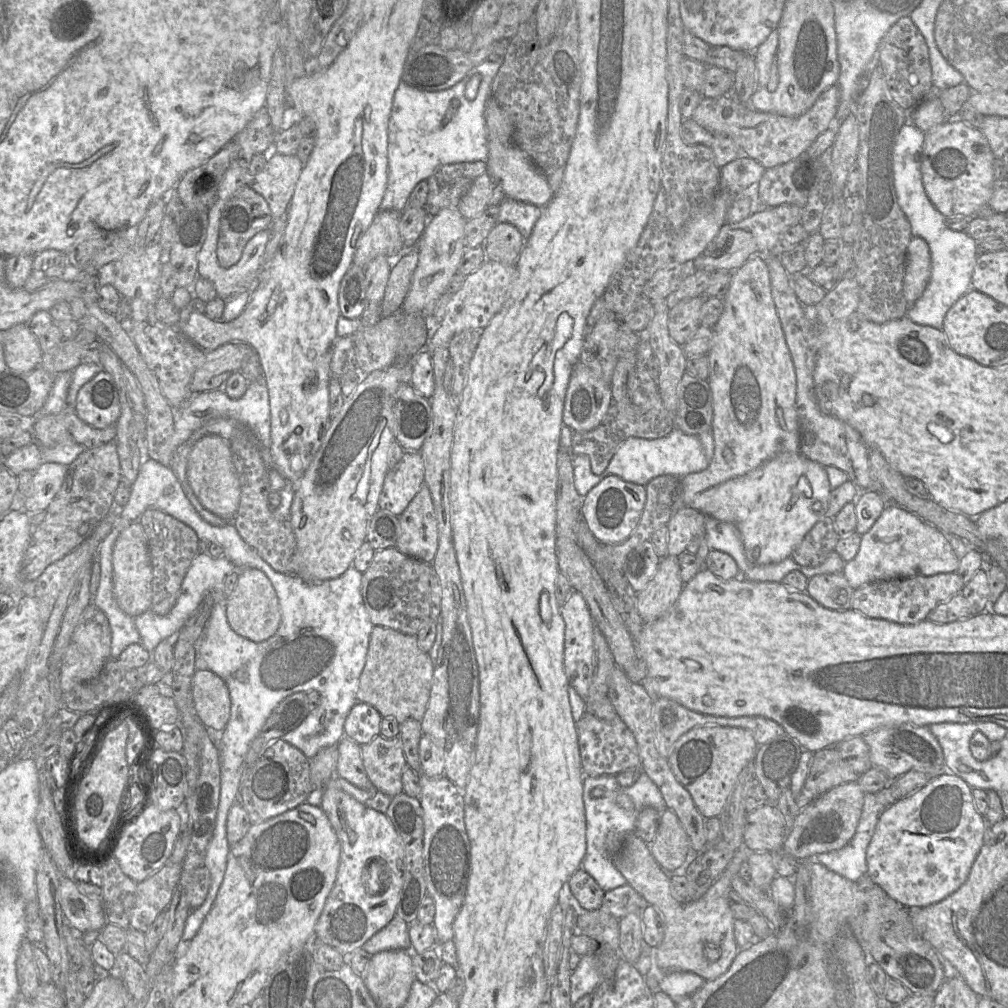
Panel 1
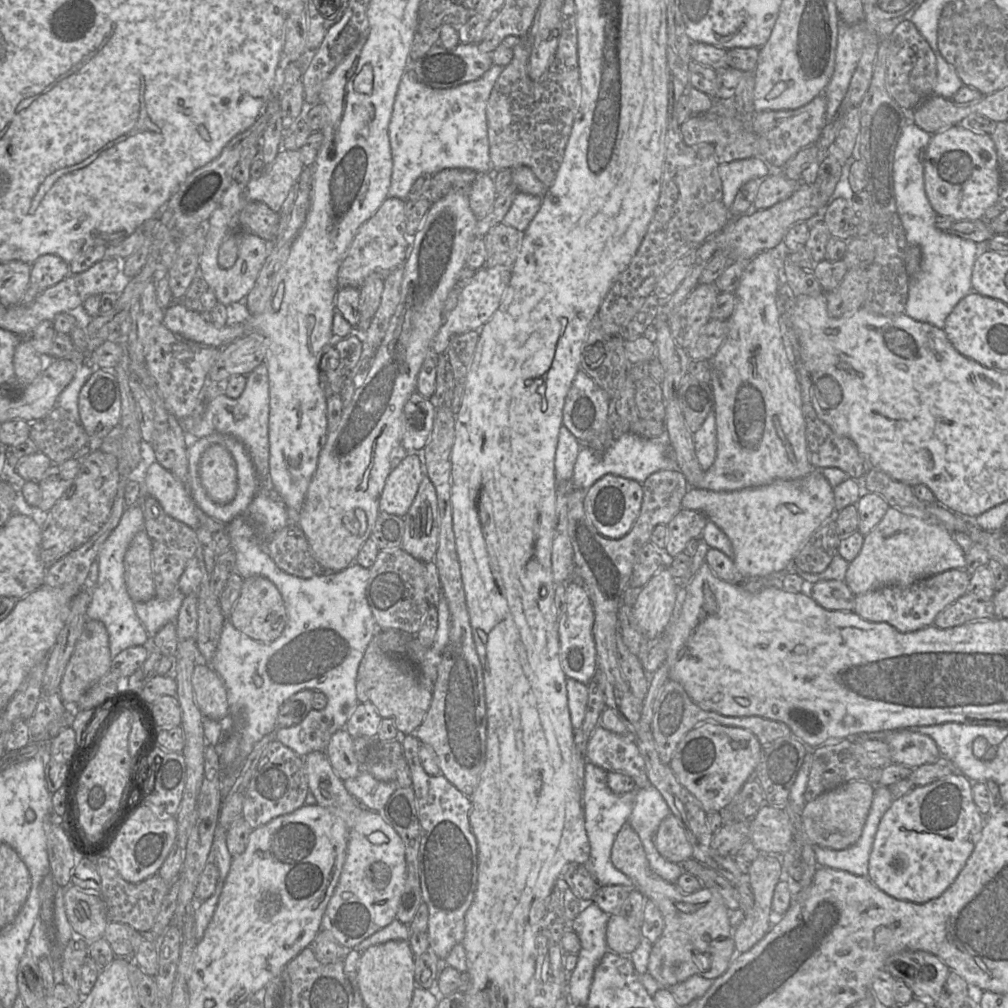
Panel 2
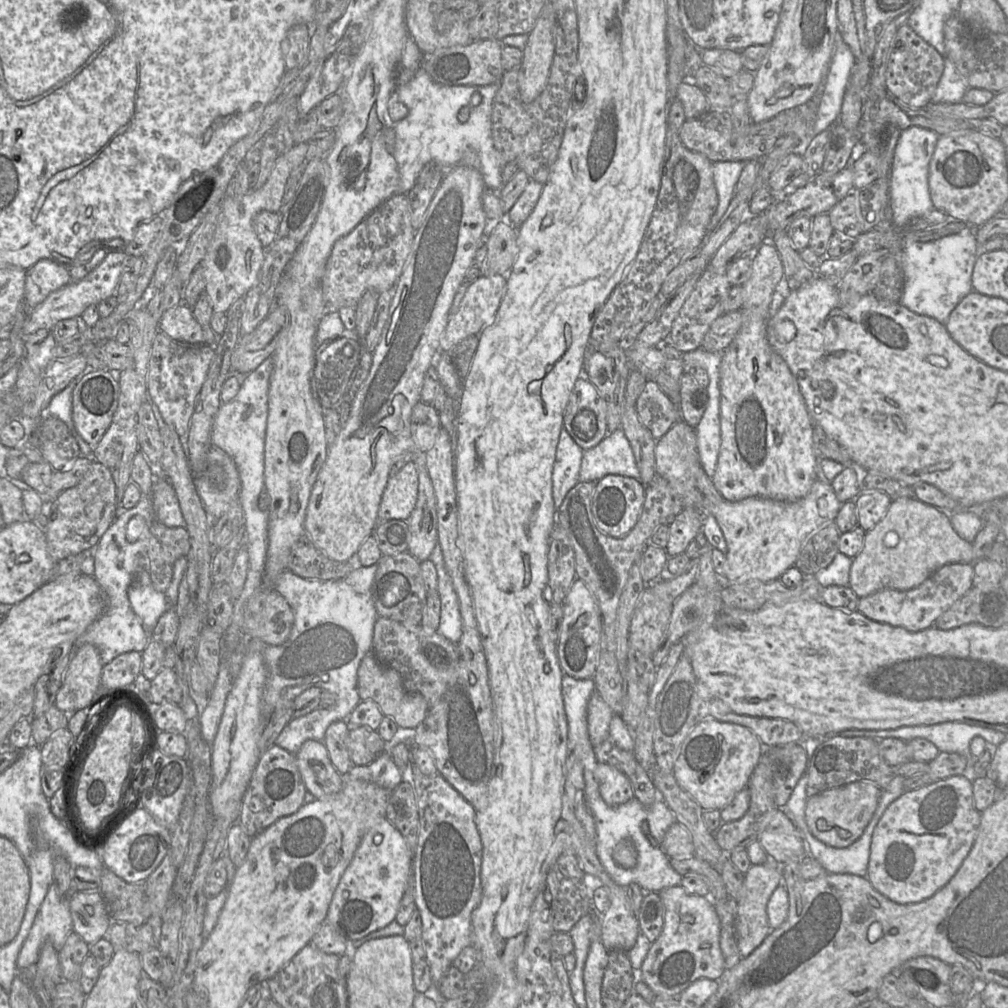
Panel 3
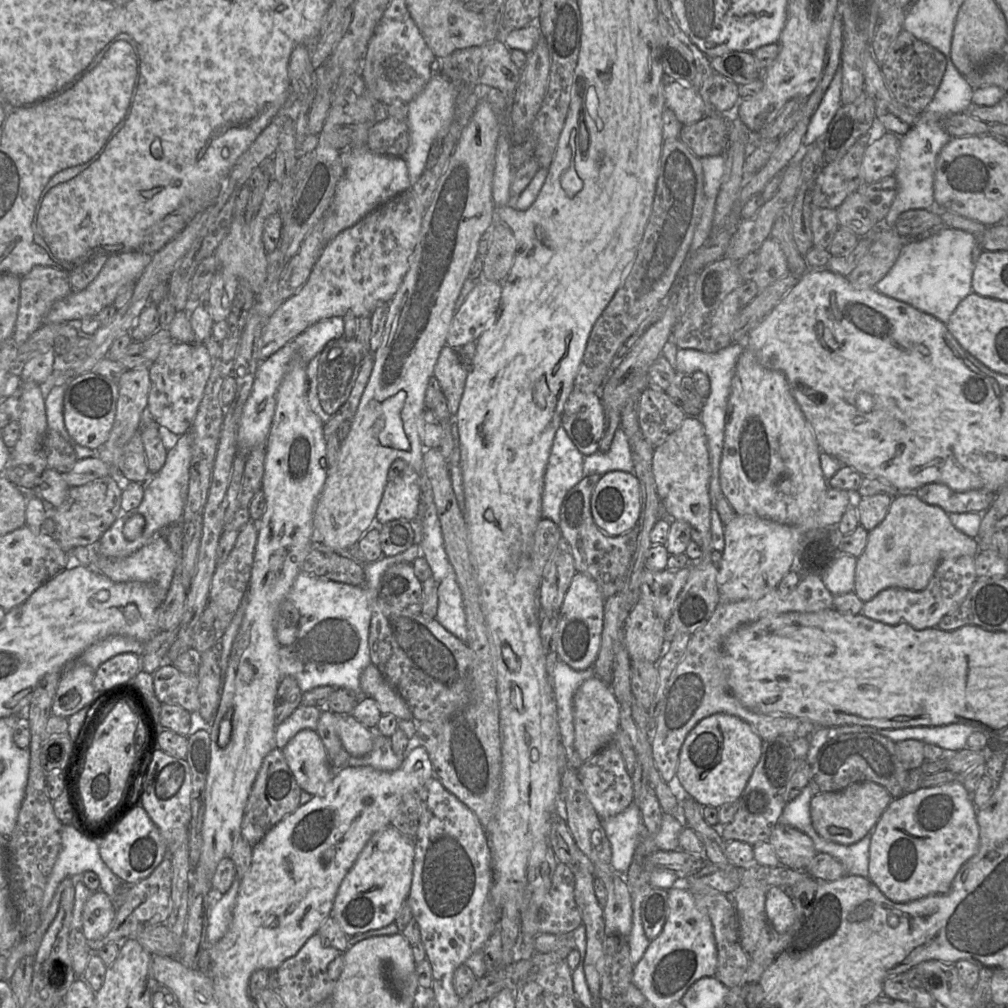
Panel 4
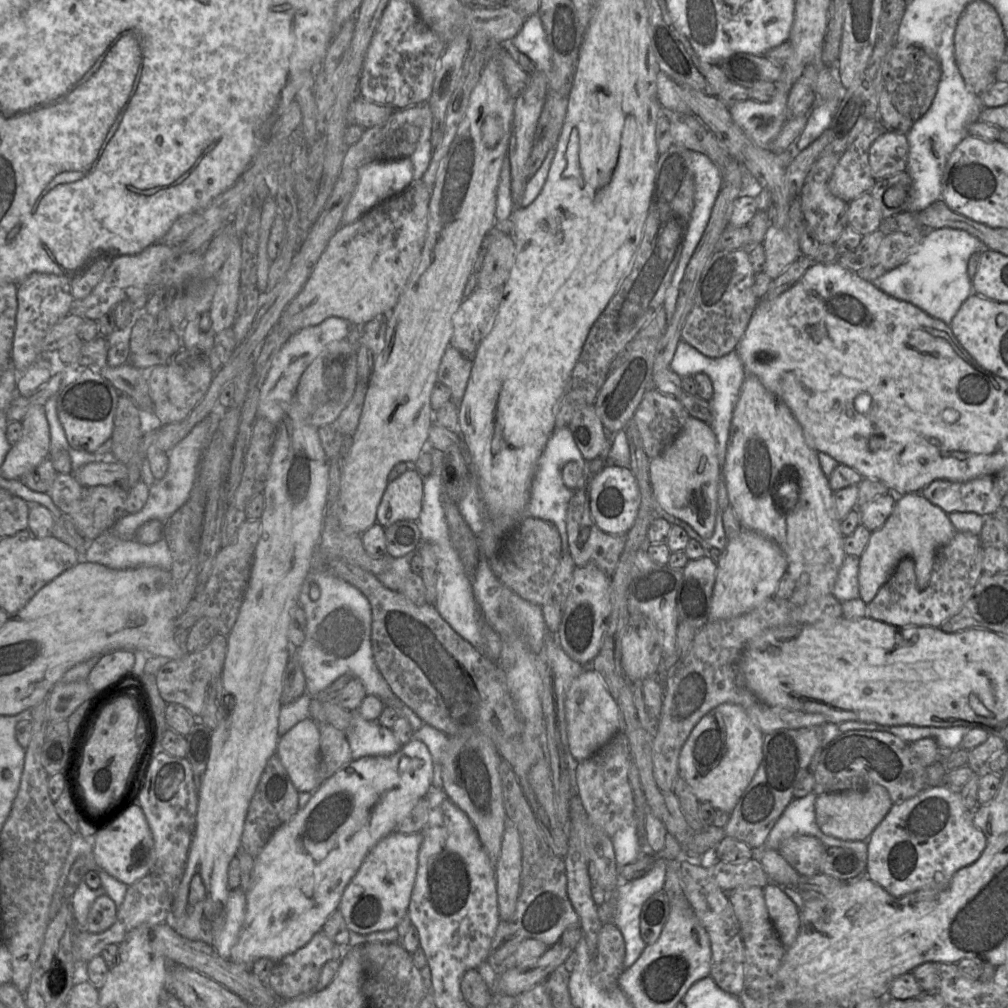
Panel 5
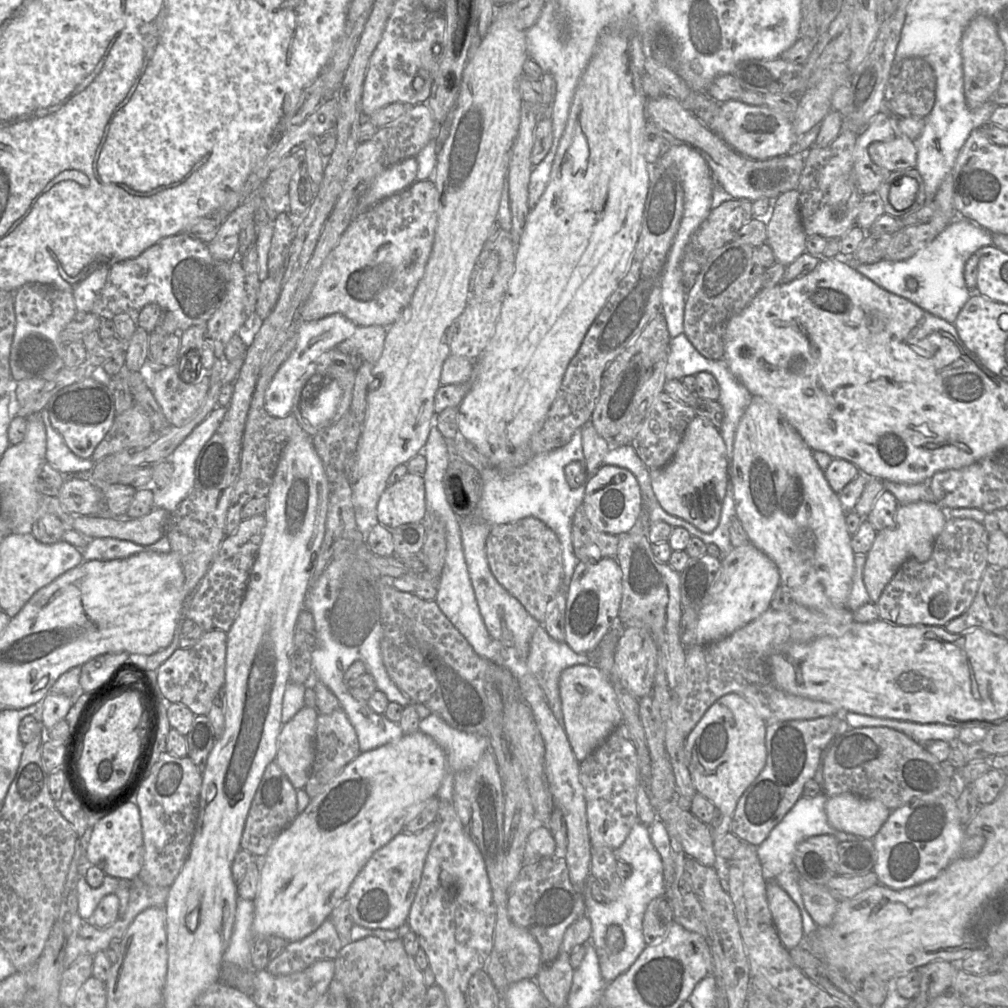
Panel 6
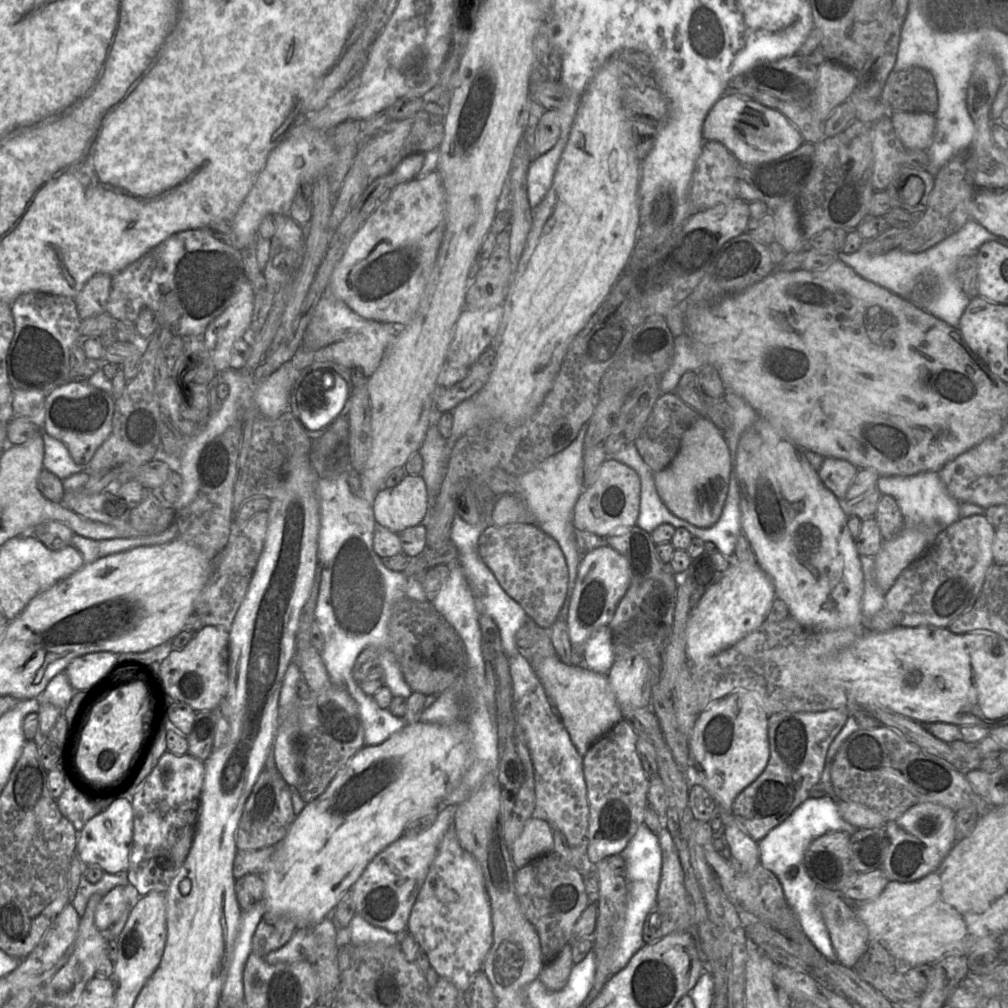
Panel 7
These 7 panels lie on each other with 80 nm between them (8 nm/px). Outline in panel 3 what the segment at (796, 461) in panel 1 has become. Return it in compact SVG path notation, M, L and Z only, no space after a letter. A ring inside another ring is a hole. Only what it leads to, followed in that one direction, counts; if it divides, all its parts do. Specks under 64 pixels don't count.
M821 476L808 494L793 502L748 497L737 502L713 504L703 499L701 509L712 514L727 544L725 582L742 584L750 580L777 580L795 562L807 540L826 524L835 521L841 508L831 484Z

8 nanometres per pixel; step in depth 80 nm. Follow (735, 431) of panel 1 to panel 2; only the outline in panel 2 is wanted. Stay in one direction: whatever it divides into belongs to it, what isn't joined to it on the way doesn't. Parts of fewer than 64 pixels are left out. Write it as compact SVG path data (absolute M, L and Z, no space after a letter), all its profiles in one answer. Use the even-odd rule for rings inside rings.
M775 248L756 255L745 263L740 284L734 292L735 308L727 320L727 336L710 360L714 412L717 430L717 453L712 466L704 472L699 489L736 491L767 485L775 480L797 480L815 468L809 462L806 424L802 410L801 385L790 362L782 334L778 288L782 284L784 249Z

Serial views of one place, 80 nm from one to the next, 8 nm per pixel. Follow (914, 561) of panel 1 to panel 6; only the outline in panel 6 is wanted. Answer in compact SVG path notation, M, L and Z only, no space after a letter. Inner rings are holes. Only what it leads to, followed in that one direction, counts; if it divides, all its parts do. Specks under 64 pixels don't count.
M915 502L898 505L894 525L877 532L863 570L863 580L870 597L870 603L876 604L884 588L907 559L926 562L931 557L936 538L947 521L946 510L936 503Z

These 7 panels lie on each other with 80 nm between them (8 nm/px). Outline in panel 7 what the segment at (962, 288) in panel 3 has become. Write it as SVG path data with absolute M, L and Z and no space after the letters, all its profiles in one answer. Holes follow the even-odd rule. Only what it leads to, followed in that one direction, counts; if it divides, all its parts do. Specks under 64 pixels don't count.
M969 219L958 232L924 252L907 253L897 247L885 254L874 256L866 251L863 244L853 254L837 253L837 260L851 267L862 278L904 299L909 299L921 276L928 274L933 276L936 292L922 308L948 325L958 328L960 318L970 302L970 298L963 292L957 278L958 263L961 258L976 254L982 244L994 240L1001 239L990 233L978 222Z

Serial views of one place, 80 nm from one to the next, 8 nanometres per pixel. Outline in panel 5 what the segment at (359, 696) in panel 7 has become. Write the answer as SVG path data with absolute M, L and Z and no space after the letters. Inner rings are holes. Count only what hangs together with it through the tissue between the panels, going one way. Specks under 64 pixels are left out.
M357 710L351 712L351 724L346 735L352 760L371 755L388 756L401 748L391 728L381 725L378 720L363 718Z

